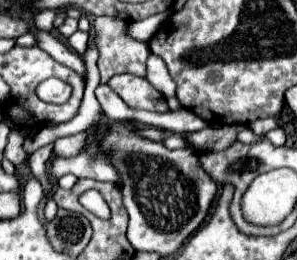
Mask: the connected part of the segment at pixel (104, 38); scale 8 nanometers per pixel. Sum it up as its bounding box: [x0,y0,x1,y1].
[94,16,150,84]

